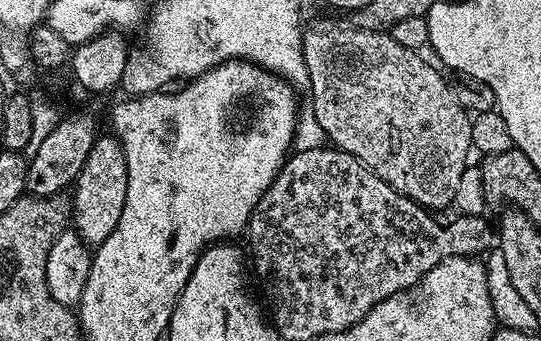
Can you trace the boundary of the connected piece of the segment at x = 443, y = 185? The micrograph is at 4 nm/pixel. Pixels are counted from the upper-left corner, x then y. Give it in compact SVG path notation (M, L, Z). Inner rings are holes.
M351 26L344 28L309 28L302 33L303 61L306 64L305 79L310 79L310 104L314 121L322 128L323 137L333 147L355 156L362 164L366 164L388 186L392 186L400 194L410 197L417 204L427 210L438 210L434 208L450 208L456 198L456 186L460 186L460 174L468 167L469 156L472 156L472 116L467 112L464 105L458 101L455 89L446 85L446 80L422 57L415 49L400 46L396 38L390 36L389 31L369 32Z

